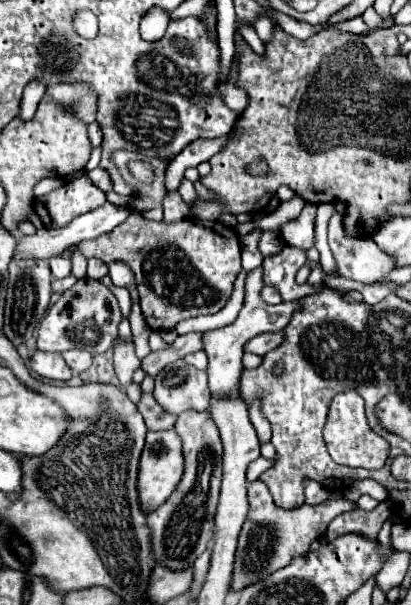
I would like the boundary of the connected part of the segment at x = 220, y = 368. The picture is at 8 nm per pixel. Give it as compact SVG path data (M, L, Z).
M262 266L254 268L248 278L246 278L246 300L244 300L244 306L240 310L240 316L234 324L226 326L226 328L220 328L220 330L210 330L210 332L204 332L204 352L208 354L208 380L210 380L210 390L212 394L218 394L218 396L232 396L238 392L238 384L240 384L240 372L242 372L242 346L254 338L256 334L262 334L262 332L280 332L288 326L290 318L294 316L294 312L300 310L300 302L294 300L294 302L280 302L280 304L266 304L262 298L260 298L260 290L264 288L264 280L262 280Z

